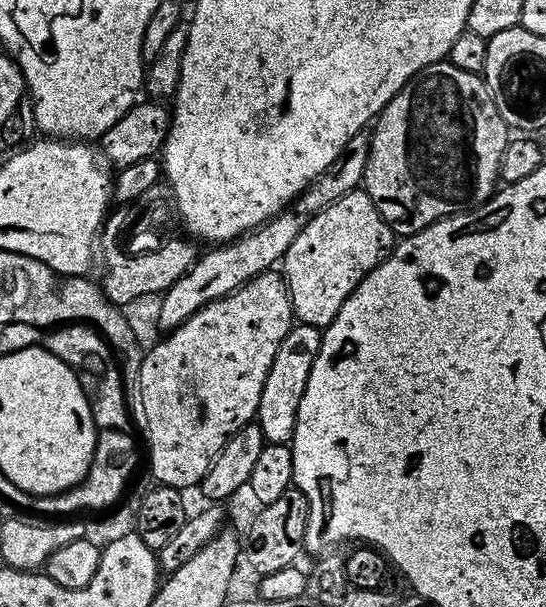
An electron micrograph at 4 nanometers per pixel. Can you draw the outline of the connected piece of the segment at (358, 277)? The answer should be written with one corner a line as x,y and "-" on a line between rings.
351,191
346,193
346,197
338,197
334,205
326,205
326,209
309,218
306,229
302,229
298,237
294,237
294,245
286,249
282,260
282,274
288,283
293,316
301,323
321,329
331,325
334,317
338,317
338,309
342,309
346,297
350,297
350,293
358,289
358,285
388,256
393,246
392,226
384,220
382,213
378,213
367,191

